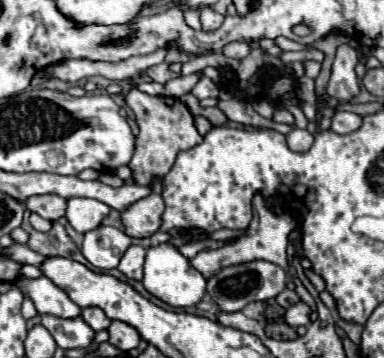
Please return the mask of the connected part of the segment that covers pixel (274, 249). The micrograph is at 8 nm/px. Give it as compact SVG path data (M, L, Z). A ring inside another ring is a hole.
M257 193L253 199L253 221L251 227L247 227L247 231L243 235L239 235L239 239L227 239L225 245L221 249L207 249L197 253L195 259L191 259L191 265L205 277L213 277L217 271L221 271L221 267L231 267L237 263L249 263L255 259L263 259L263 261L271 261L277 263L279 267L287 270L289 263L287 260L287 247L289 239L287 235L291 233L291 229L295 227L295 217L291 213L283 213L283 215L275 215L265 199Z

